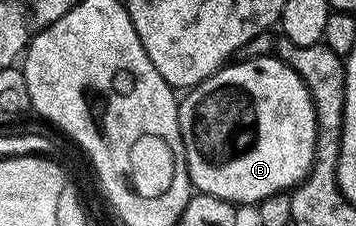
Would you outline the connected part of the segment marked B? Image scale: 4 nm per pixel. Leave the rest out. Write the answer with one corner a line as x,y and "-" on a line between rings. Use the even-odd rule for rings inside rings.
275,55
226,64
180,98
177,114
189,184
198,193
215,195
238,207
256,207
271,195
292,190
309,174
317,134
315,107
303,79

